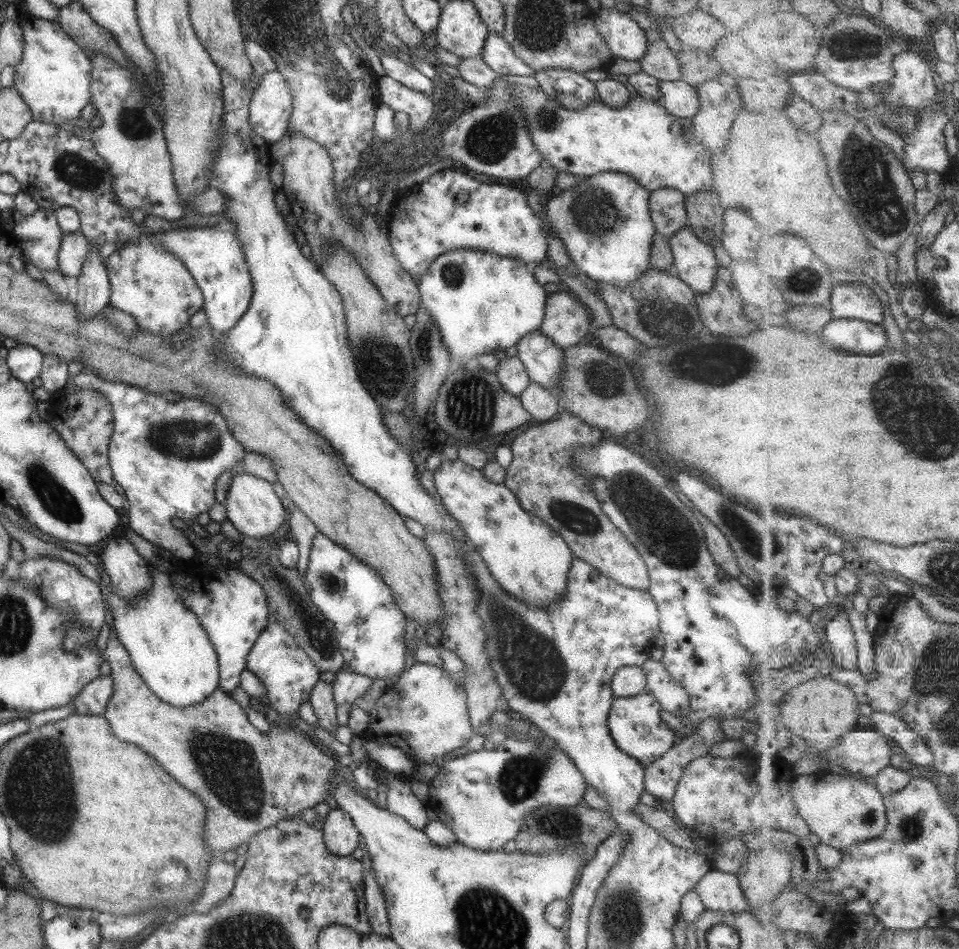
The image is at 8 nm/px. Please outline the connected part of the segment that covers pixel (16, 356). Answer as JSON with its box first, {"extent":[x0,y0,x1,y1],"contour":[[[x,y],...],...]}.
{"extent":[6,344,43,384],"contour":[[[26,344],[16,345],[8,350],[6,365],[9,372],[23,384],[31,382],[41,370],[43,355],[40,350]]]}

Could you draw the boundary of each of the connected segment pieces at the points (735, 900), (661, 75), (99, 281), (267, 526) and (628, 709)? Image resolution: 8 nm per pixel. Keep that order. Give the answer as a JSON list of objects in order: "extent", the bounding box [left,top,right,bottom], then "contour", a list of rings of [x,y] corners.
[{"extent":[694,870,749,913],"contour":[[[710,870],[694,889],[707,911],[740,913],[749,908],[734,874]]]},{"extent":[638,27,680,81],"contour":[[[653,27],[644,33],[646,37],[645,55],[638,61],[644,74],[651,75],[658,81],[677,81],[680,78],[679,64],[675,52],[654,32]]]},{"extent":[73,242,110,320],"contour":[[[90,242],[90,251],[84,260],[83,267],[76,277],[76,299],[73,302],[77,320],[91,320],[108,304],[110,284],[104,263],[98,256],[99,247]]]},{"extent":[225,474,287,543],"contour":[[[234,474],[229,482],[229,490],[225,498],[226,519],[233,524],[235,530],[247,542],[261,543],[271,539],[271,534],[278,530],[287,515],[273,491],[272,484],[255,478],[251,474]]]},{"extent":[606,692,677,769],"contour":[[[647,692],[630,697],[615,698],[608,710],[606,721],[610,732],[609,736],[621,753],[637,761],[637,764],[640,764],[643,769],[661,758],[661,755],[677,742],[673,732],[668,729],[660,717],[661,713],[659,702]]]}]

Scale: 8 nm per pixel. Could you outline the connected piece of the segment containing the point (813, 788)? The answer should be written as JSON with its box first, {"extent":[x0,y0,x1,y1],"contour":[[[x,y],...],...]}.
{"extent":[792,768,887,851],"contour":[[[827,768],[815,774],[799,775],[792,782],[792,791],[797,810],[823,844],[844,851],[857,843],[880,837],[887,828],[885,796],[876,785],[863,779],[835,774]]]}

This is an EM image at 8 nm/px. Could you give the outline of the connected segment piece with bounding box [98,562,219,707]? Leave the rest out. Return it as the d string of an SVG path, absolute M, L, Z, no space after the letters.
M147 562L147 565L150 576L149 586L133 602L125 604L111 589L106 579L98 584L108 606L108 622L112 634L116 635L119 644L126 650L135 672L157 698L171 706L184 707L197 704L218 686L219 665L215 649L197 616L193 616L193 612L185 608L180 594L173 588L172 578L168 577L167 573L161 574L154 563Z

